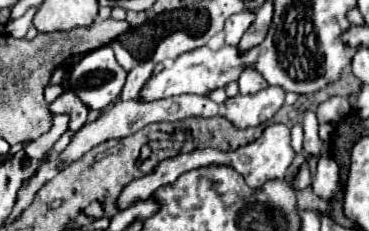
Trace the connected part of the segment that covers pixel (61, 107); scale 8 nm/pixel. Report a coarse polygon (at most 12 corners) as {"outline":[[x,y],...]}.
{"outline":[[72,90],[50,104],[52,114],[68,114],[72,130],[82,128],[88,106]]}

